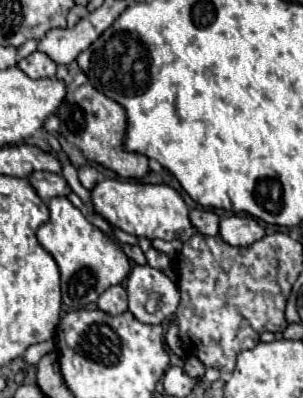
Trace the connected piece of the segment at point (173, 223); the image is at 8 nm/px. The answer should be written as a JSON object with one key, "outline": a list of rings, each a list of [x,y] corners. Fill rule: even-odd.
{"outline":[[[106,178],[90,190],[92,206],[110,226],[148,240],[188,240],[196,230],[188,222],[188,206],[182,196],[166,184],[140,184],[134,180]]]}

